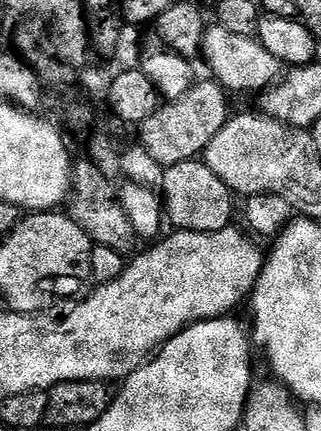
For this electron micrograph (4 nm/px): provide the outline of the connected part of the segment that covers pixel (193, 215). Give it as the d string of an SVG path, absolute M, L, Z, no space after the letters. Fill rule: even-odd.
M202 160L174 164L163 171L162 210L176 230L190 232L222 232L233 225L232 201L234 195Z

